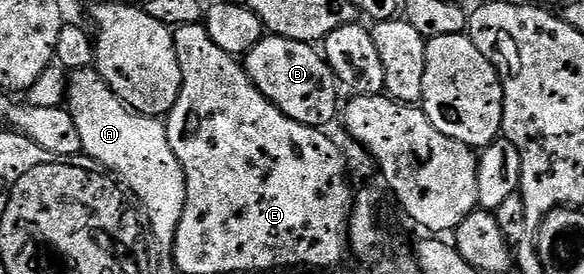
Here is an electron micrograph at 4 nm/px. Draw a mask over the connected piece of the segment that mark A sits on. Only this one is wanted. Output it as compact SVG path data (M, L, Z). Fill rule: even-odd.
M97 69L76 70L68 78L68 109L80 128L83 151L107 171L113 172L128 187L129 193L140 203L148 223L149 233L166 248L173 247L174 233L186 203L186 177L172 144L168 144L166 123L161 117L136 114L127 108L110 90L110 85L98 75Z

